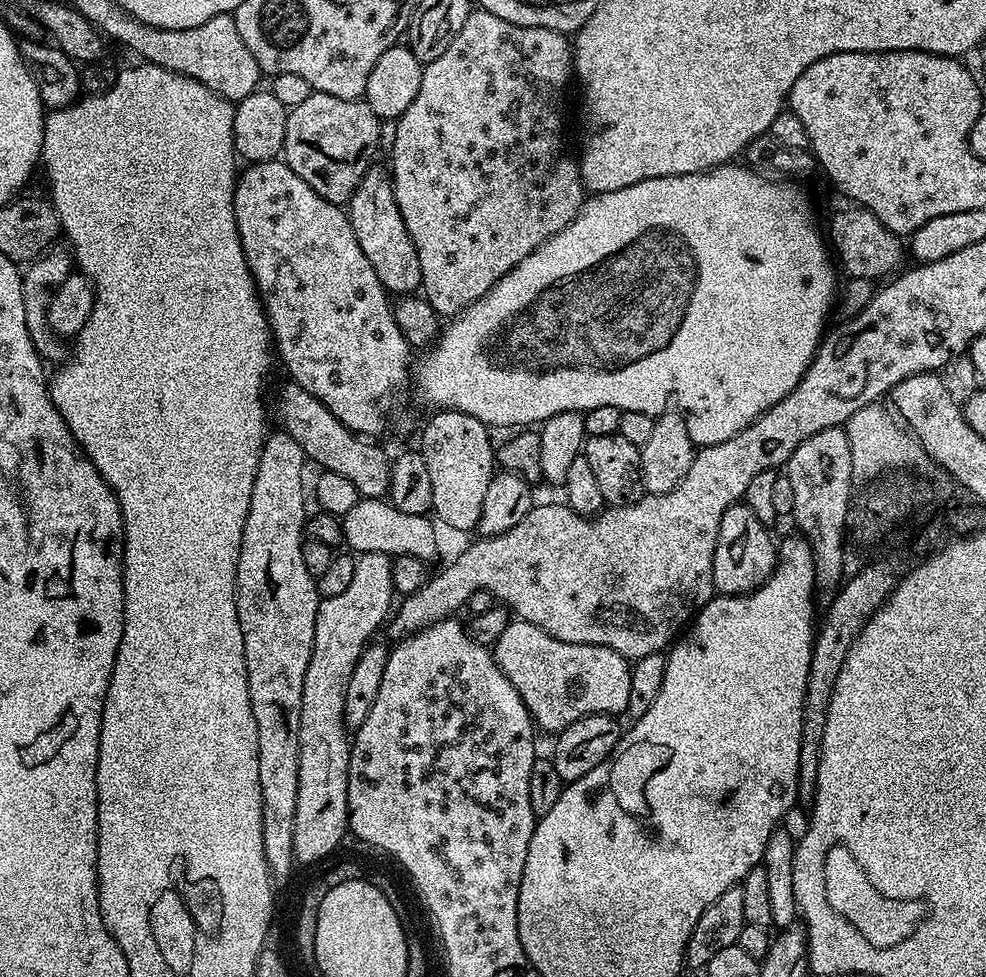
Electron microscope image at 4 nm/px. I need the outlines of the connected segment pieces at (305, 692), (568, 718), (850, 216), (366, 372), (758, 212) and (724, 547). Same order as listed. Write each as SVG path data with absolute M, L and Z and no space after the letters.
M361 551L359 555L355 557L354 575L347 589L342 594L334 594L334 598L321 599L310 666L306 666L306 682L302 682L302 718L298 718L298 810L294 810L297 865L316 864L326 859L343 842L344 832L346 836L349 831L348 767L352 754L344 723L346 685L350 683L358 658L375 637L372 635L379 630L380 623L382 628L394 608L393 557L387 552Z
M516 618L508 623L506 630L494 645L496 664L510 678L514 690L528 707L533 725L541 733L559 734L566 731L574 722L587 716L619 717L627 713L630 702L630 674L632 664L622 654L597 644L567 644L554 638L546 630L534 626L530 622Z
M848 206L845 212L834 213L828 224L828 232L826 228L826 236L842 272L844 267L843 275L848 278L866 278L876 282L879 276L891 277L901 267L899 264L903 262L904 256L906 260L905 245L904 248L900 245L903 244L901 237L882 226L882 222L878 222L872 212L859 206Z
M283 159L263 160L257 164L249 163L248 168L239 173L236 178L236 189L234 190L234 214L236 215L236 229L242 242L244 257L248 263L248 269L252 272L252 278L256 281L256 291L258 299L264 305L265 313L268 317L268 327L271 339L274 341L274 352L280 355L280 360L284 363L284 368L289 372L291 379L302 390L306 390L338 422L342 422L351 432L355 432L365 438L376 438L383 432L404 432L412 424L412 412L408 409L408 384L410 388L410 365L413 363L413 349L410 347L407 338L402 334L402 330L396 321L393 301L389 293L384 291L382 282L378 282L378 274L374 266L370 266L370 258L362 254L362 246L358 246L358 238L354 238L352 223L348 221L348 213L343 207L318 194L318 190L310 190L294 170L285 164Z
M729 162L719 164L716 168L710 168L706 172L663 176L662 178L646 178L642 182L634 182L634 186L626 186L622 190L610 190L609 192L589 195L581 206L580 213L562 231L554 234L542 247L532 251L525 260L518 262L518 266L503 276L483 298L474 301L459 316L451 317L443 325L442 331L436 337L435 343L423 353L425 356L421 358L420 365L418 365L418 360L414 368L414 384L415 387L417 384L420 388L421 398L426 403L433 404L436 408L453 408L454 411L461 412L464 416L473 416L476 419L473 421L479 422L484 426L491 426L493 429L512 427L512 429L515 429L517 426L536 426L548 420L554 414L562 414L563 412L578 412L583 414L594 410L594 406L614 406L615 408L619 408L621 412L638 410L642 414L650 414L654 418L662 415L664 412L676 412L686 422L686 426L690 430L692 443L697 446L717 444L718 442L726 442L726 438L734 438L734 434L746 430L746 426L750 426L766 410L770 410L778 402L782 402L782 398L786 398L786 394L790 394L790 390L794 390L794 386L798 386L798 382L806 374L810 362L816 357L816 350L820 347L820 341L826 335L824 319L831 312L834 312L834 305L838 300L838 280L836 284L837 269L834 267L834 260L830 255L829 245L826 243L821 229L819 232L816 229L815 222L812 221L812 208L808 205L808 200L804 197L803 190L795 188L792 184L795 183L781 182L776 178L761 176L759 172L755 172L743 163Z
M741 502L730 506L730 510L726 510L719 526L718 542L715 544L714 569L711 570L713 589L719 595L741 596L755 592L772 576L778 559L778 548L775 539L772 540L768 532L767 525L764 525L757 515L750 510L748 504Z

